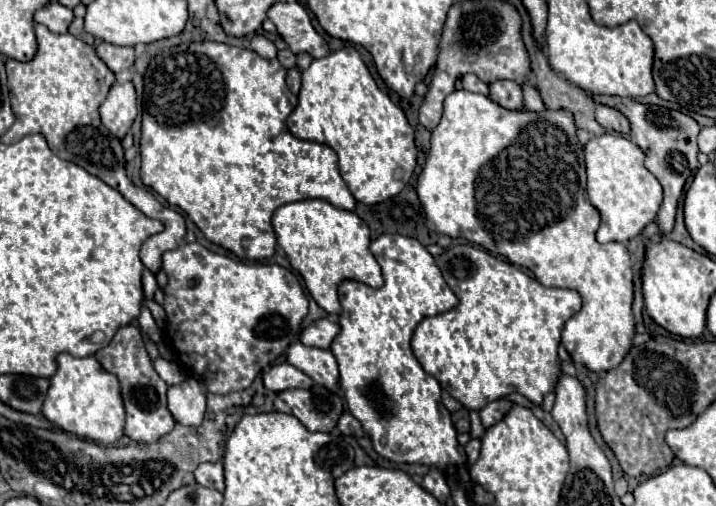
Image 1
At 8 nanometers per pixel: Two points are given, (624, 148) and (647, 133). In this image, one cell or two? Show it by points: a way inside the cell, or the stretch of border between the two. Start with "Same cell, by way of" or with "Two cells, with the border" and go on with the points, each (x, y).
Two cells, with the border (629, 136), (645, 153), (645, 167), (663, 186), (663, 202), (659, 213), (657, 213), (656, 220)

